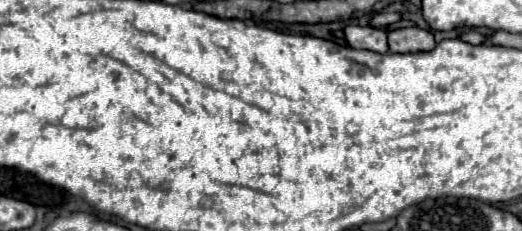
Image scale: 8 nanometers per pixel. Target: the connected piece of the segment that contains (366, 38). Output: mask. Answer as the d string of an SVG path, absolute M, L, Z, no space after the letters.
M347 25L343 31L345 31L345 41L353 49L367 49L367 51L375 51L375 53L385 53L389 49L383 29Z

